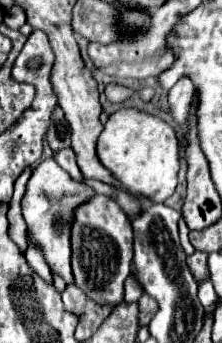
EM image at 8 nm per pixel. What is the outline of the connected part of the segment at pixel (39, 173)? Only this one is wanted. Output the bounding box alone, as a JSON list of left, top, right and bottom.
[23,159,93,283]

